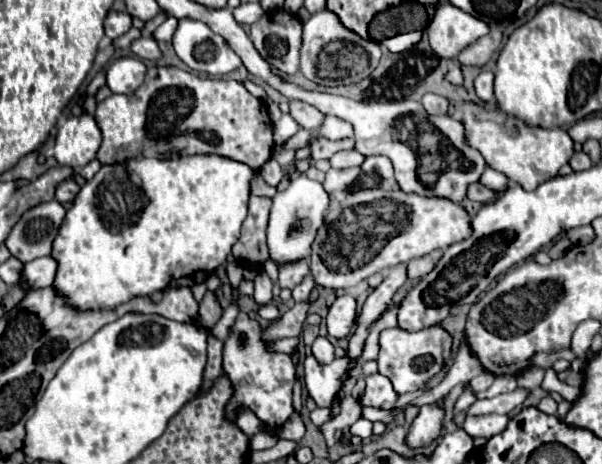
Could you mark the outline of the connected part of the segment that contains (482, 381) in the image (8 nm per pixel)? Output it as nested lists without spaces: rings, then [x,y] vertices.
[[[483,372],[483,374],[479,374],[479,376],[475,376],[471,382],[469,382],[469,386],[475,390],[475,392],[483,392],[483,390],[487,390],[491,384],[493,384],[493,374],[489,374],[489,372]]]

